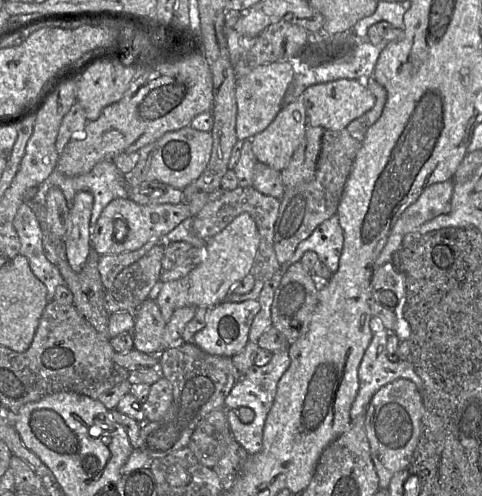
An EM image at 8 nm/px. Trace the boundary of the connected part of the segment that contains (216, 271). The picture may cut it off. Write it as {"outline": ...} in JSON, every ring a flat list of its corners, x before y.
{"outline":[[241,213,221,232,206,241,201,263,185,277,159,283,151,297,159,306,163,319,168,323,178,308,194,306,209,309,223,302,233,286,251,272,258,247,256,223,250,214]]}

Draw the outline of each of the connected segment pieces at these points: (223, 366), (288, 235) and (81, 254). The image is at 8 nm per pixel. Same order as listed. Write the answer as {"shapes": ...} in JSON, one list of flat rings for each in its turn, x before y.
{"shapes":[[[181,342,168,346,162,351,160,366,163,378,171,385,173,400,170,409,162,419,146,421,140,426,140,435,135,449,144,452,150,459,162,458,186,447,198,423,211,411,225,408,224,400,239,379,239,373,230,357,210,355,193,342]],[[345,129,325,130,314,178,285,190,274,225,274,250,280,265,289,261,298,244,307,239,325,220,336,215,346,181,361,142]],[[81,191,74,197,69,225,64,238,65,250,70,267,80,272,88,258,91,245,91,214,94,197,89,191]]]}

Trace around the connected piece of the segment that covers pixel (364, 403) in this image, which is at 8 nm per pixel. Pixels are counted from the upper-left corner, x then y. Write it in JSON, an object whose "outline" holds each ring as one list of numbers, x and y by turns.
{"outline":[[372,316,370,320,370,329,372,332,372,339,364,352,358,369,359,390,350,410,350,416,352,420,357,418,357,416,360,414,365,414,373,395,381,387,390,382,393,382,394,380,409,379,415,383,420,393,423,388,423,382,421,378,416,374,413,364,410,360,407,359,392,362,388,359,386,345,389,331,385,328,382,321,379,318]]}

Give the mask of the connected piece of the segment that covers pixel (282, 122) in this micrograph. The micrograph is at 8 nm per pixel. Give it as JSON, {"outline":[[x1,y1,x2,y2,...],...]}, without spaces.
{"outline":[[301,97,283,105,274,120,252,138,257,161,282,171,302,143,306,126,306,109]]}

